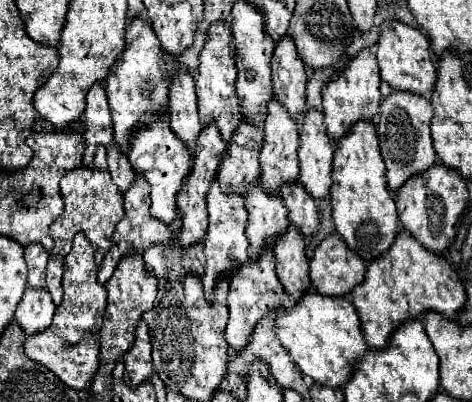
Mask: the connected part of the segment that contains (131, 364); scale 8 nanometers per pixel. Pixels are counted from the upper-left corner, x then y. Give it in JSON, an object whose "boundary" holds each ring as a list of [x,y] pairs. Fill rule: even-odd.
{"boundary":[[[145,320],[137,324],[135,342],[131,350],[123,356],[125,362],[125,382],[127,386],[139,386],[141,382],[149,380],[153,374],[153,362],[151,362],[151,342],[149,342],[149,330]]]}

